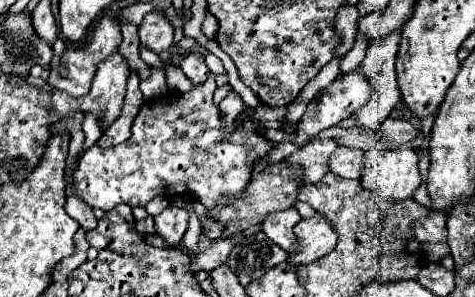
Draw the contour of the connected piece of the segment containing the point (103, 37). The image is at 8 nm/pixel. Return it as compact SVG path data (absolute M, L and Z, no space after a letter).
M105 16L105 18L97 24L93 36L91 36L85 44L81 44L79 48L69 48L69 50L65 50L63 56L55 56L55 58L53 58L53 62L51 62L51 74L49 74L47 82L49 82L53 88L63 90L63 92L67 92L67 94L73 96L73 98L85 96L85 94L89 92L89 88L91 88L93 76L95 76L95 72L97 72L97 64L103 62L103 60L107 60L111 54L115 54L115 52L119 50L121 42L123 42L123 36L121 36L119 22L117 22L115 18Z

